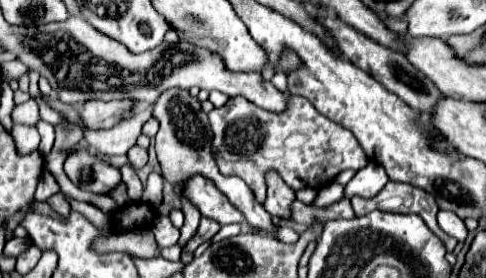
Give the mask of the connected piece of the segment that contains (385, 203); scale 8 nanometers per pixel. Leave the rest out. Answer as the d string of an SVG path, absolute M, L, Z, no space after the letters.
M388 181L386 187L372 199L364 199L361 197L353 197L351 205L354 213L358 217L378 209L378 211L388 211L388 213L416 213L424 219L424 223L428 225L428 229L440 237L440 241L444 243L446 251L454 251L456 247L456 239L446 235L438 223L436 223L436 213L438 213L438 205L434 201L434 197L418 187L406 185L406 183L396 183L396 181Z

